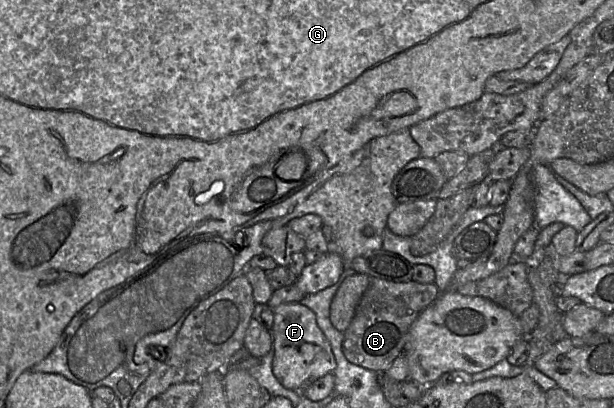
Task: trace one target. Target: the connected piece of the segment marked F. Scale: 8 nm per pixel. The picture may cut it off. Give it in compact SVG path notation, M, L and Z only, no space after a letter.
M300 302L284 303L274 311L271 329L274 358L274 376L287 389L302 392L317 379L332 373L336 360L329 341L319 328L315 313Z

